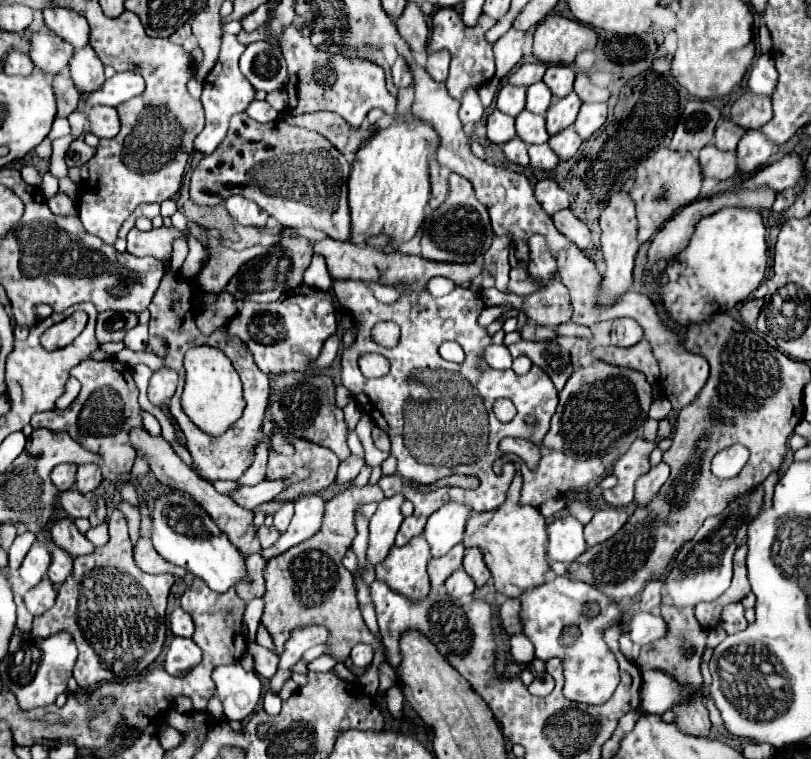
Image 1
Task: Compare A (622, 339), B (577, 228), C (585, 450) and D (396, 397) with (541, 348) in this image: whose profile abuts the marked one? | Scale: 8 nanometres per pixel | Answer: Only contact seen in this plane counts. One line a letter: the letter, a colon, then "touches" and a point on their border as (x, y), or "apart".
A: apart
B: apart
C: touches (566, 381)
D: touches (547, 375)

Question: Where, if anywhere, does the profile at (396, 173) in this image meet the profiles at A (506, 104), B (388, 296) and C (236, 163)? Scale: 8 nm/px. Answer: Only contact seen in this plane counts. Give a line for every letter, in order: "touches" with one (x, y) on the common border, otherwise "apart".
A: apart
B: apart
C: touches (348, 203)

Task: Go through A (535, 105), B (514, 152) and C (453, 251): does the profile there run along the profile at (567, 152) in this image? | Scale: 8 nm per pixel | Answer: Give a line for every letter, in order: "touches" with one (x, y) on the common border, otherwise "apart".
A: apart
B: apart
C: apart

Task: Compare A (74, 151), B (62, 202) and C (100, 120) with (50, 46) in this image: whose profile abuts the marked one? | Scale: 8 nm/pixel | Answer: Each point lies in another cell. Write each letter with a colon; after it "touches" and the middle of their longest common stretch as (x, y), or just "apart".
A: apart
B: apart
C: apart

